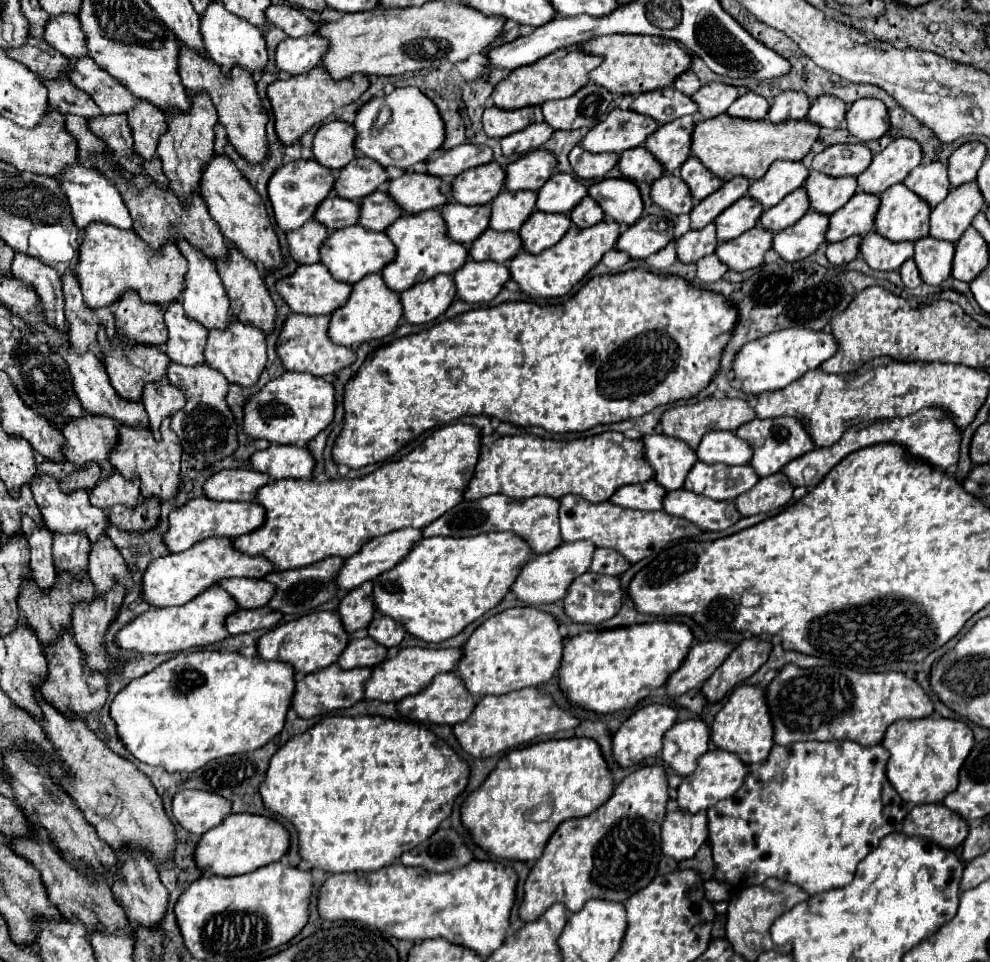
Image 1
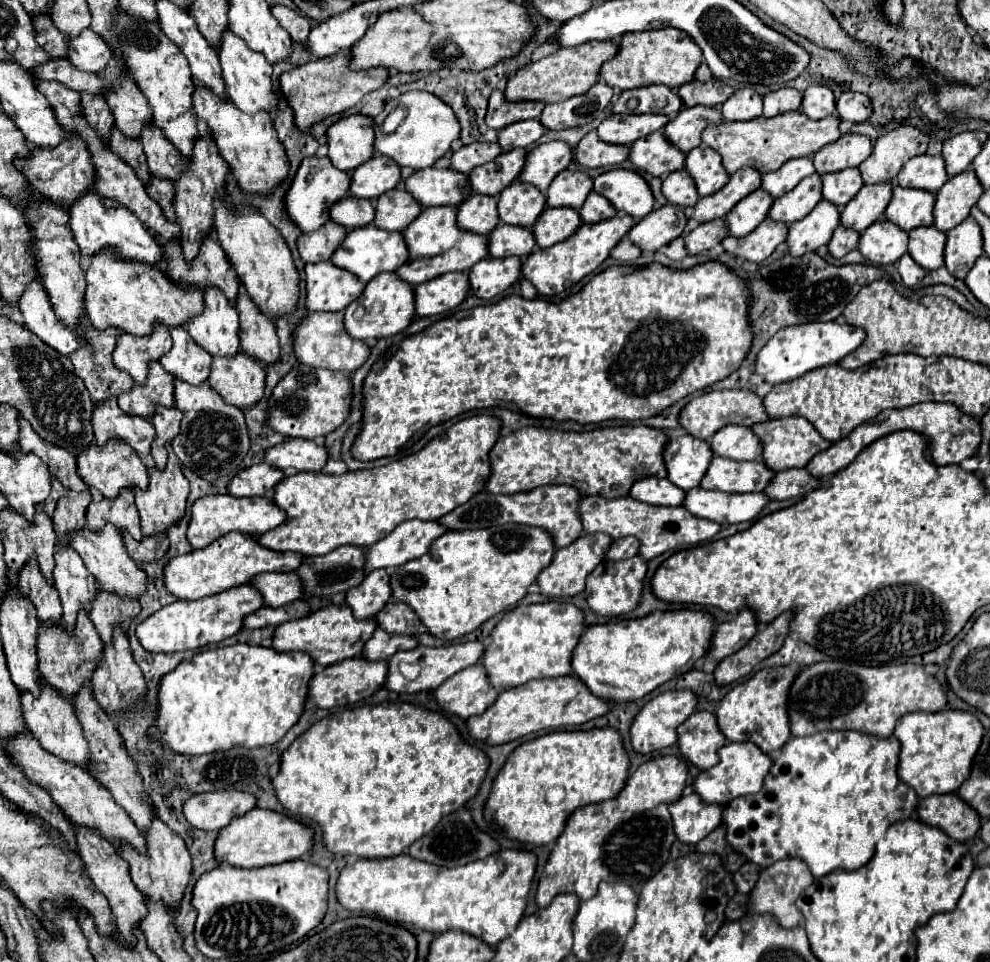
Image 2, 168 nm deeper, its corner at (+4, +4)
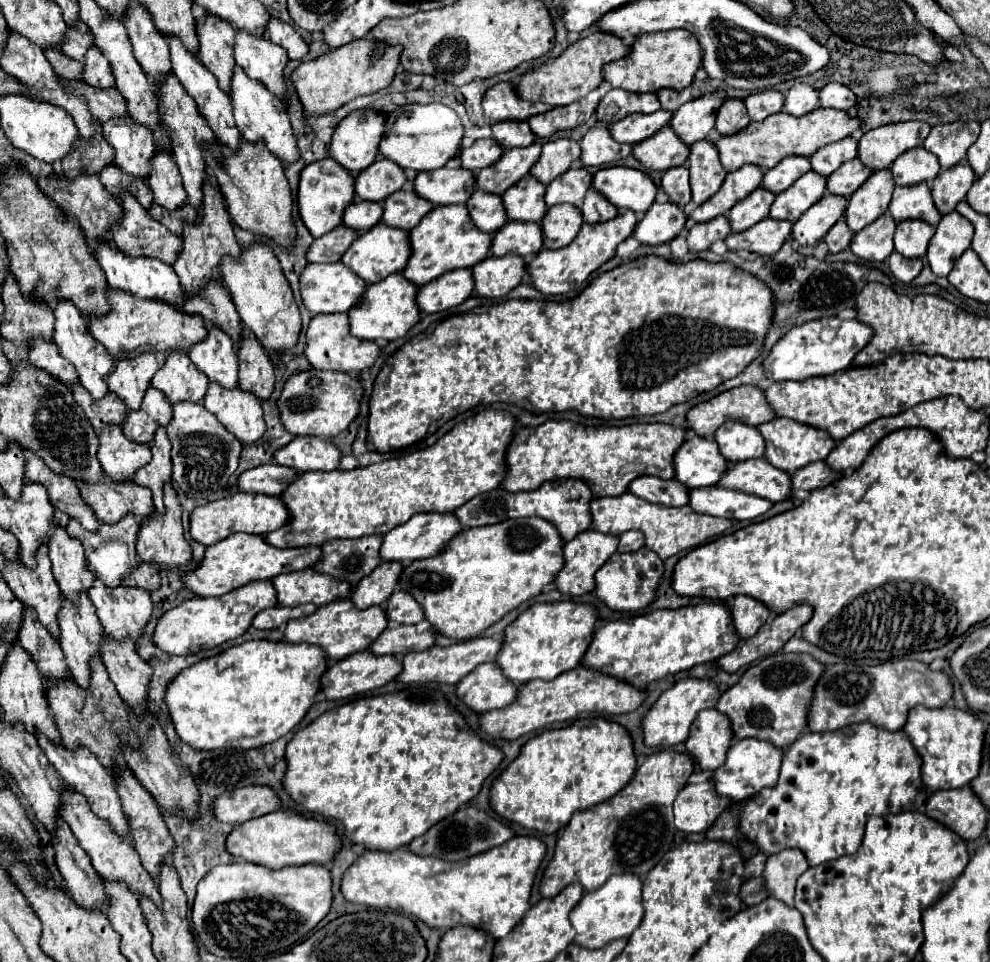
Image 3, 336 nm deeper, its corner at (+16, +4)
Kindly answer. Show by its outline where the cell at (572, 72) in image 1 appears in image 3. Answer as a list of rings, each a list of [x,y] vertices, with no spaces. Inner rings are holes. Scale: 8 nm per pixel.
[[[604,32],[590,34],[582,40],[578,40],[576,44],[570,44],[562,52],[562,56],[558,56],[554,62],[528,70],[522,78],[522,82],[516,86],[518,94],[530,102],[546,102],[546,104],[552,102],[552,106],[574,104],[602,84],[602,80],[604,80],[602,66],[604,64],[624,58],[628,52],[630,52],[630,46],[624,44],[624,40],[614,34],[604,34]]]

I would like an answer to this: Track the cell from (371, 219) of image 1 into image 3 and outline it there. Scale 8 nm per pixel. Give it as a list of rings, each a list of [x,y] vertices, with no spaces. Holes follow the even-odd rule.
[[[400,190],[384,200],[382,222],[392,228],[412,230],[432,208],[434,206],[420,198],[414,190]]]

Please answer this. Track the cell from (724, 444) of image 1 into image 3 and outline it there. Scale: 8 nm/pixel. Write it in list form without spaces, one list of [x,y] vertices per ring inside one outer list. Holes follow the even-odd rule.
[[[728,420],[716,430],[716,442],[730,462],[762,458],[766,450],[766,442],[758,428],[736,420]]]

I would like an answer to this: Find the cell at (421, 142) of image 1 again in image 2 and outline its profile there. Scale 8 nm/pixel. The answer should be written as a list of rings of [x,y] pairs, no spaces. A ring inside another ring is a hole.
[[[424,90],[402,94],[400,106],[406,110],[406,118],[392,134],[384,134],[376,128],[374,150],[392,158],[398,166],[410,166],[414,170],[428,168],[450,150],[450,144],[460,136],[460,124],[450,106],[444,106],[440,98]]]

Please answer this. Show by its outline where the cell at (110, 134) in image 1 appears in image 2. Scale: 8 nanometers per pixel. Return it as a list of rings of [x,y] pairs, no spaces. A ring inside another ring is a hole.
[[[112,128],[110,132],[110,148],[132,166],[132,170],[136,172],[136,176],[146,182],[150,172],[148,172],[148,164],[146,164],[146,156],[142,152],[142,144],[138,140],[132,140],[130,136],[126,136],[124,132],[120,132],[118,128]]]

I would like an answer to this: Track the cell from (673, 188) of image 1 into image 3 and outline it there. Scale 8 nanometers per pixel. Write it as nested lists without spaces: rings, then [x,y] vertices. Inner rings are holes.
[[[676,166],[668,170],[662,178],[662,188],[668,194],[670,202],[678,206],[686,206],[690,202],[690,184],[688,184],[688,168]]]

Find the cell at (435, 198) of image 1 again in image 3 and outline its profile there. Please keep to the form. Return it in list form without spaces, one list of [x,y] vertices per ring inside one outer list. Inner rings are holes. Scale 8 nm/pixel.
[[[438,168],[418,172],[414,180],[416,192],[436,206],[466,204],[476,190],[476,176],[464,168]]]

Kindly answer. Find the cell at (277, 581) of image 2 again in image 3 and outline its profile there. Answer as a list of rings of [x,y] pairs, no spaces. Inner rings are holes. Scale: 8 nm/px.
[[[298,570],[272,580],[278,592],[280,606],[300,606],[312,602],[316,606],[330,604],[338,598],[348,598],[352,584],[346,580],[332,580],[332,576],[316,570]]]

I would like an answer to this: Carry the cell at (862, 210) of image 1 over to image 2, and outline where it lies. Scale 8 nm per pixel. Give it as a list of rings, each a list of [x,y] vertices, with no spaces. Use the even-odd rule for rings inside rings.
[[[892,184],[862,186],[860,192],[840,212],[840,224],[856,232],[866,230],[882,216],[884,208],[888,206],[888,200],[892,198],[890,192],[892,192]]]

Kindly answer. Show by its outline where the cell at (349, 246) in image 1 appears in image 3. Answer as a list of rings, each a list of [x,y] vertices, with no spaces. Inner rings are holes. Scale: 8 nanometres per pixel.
[[[380,222],[380,224],[376,224],[376,228],[370,228],[368,232],[360,234],[360,240],[356,240],[356,244],[352,244],[352,248],[348,248],[342,262],[348,264],[348,268],[352,268],[352,272],[356,272],[358,276],[364,276],[364,280],[374,284],[394,272],[402,272],[408,264],[410,254],[412,254],[412,246],[410,246],[408,232]]]

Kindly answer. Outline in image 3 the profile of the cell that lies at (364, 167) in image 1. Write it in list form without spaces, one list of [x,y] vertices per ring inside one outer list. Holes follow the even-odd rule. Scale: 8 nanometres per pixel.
[[[376,160],[356,178],[356,196],[362,200],[388,198],[398,192],[406,182],[404,170],[392,160]]]

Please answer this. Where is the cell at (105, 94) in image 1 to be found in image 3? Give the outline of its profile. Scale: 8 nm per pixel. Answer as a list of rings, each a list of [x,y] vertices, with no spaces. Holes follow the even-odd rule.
[[[112,120],[102,126],[104,140],[116,150],[116,166],[134,178],[146,180],[150,176],[150,160],[156,152],[152,132],[128,120]]]

